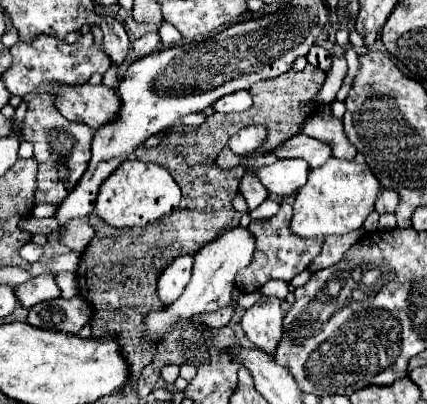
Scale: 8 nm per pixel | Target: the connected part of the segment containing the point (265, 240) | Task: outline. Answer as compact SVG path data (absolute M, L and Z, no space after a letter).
M282 204L280 212L268 220L252 220L250 222L250 232L256 236L256 250L252 256L252 262L242 268L236 276L236 288L240 292L254 292L260 290L262 284L266 284L268 280L276 278L276 280L286 280L290 282L296 274L300 274L302 270L306 270L310 266L310 256L312 262L320 252L322 240L324 238L314 238L314 240L302 240L298 236L290 234L290 216L292 216L292 206Z

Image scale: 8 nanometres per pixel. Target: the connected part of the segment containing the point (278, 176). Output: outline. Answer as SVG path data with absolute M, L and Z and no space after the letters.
M286 158L276 160L272 166L264 166L256 170L256 176L260 182L268 188L272 194L294 194L298 188L302 188L308 182L310 164L302 158Z

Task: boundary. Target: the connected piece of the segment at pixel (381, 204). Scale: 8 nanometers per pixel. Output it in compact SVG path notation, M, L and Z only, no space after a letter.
M382 190L376 198L376 212L384 214L384 212L394 212L398 204L398 192L394 190Z

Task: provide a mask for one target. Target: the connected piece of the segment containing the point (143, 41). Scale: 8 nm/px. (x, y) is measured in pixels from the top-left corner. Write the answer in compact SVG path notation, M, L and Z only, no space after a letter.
M146 32L142 38L138 38L138 40L132 44L134 54L136 54L138 58L148 56L148 54L152 54L152 52L156 50L158 42L160 42L160 34L158 34L158 32Z

